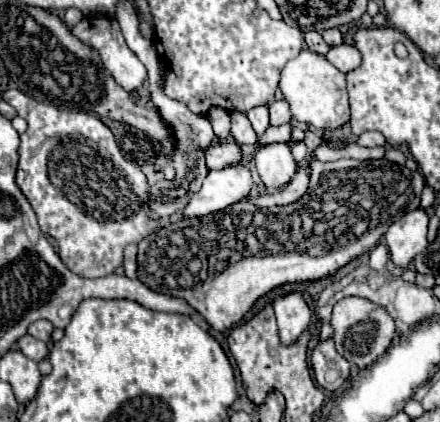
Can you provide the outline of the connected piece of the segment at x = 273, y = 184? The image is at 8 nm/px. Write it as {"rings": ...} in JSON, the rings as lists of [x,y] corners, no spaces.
{"rings":[[[286,142],[266,144],[256,148],[256,168],[268,188],[280,188],[296,174],[296,160]]]}

